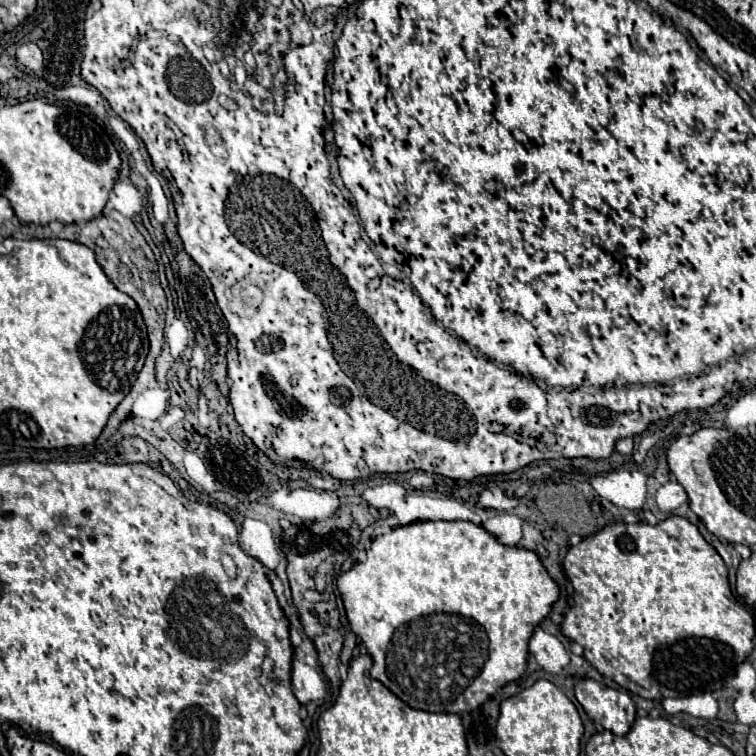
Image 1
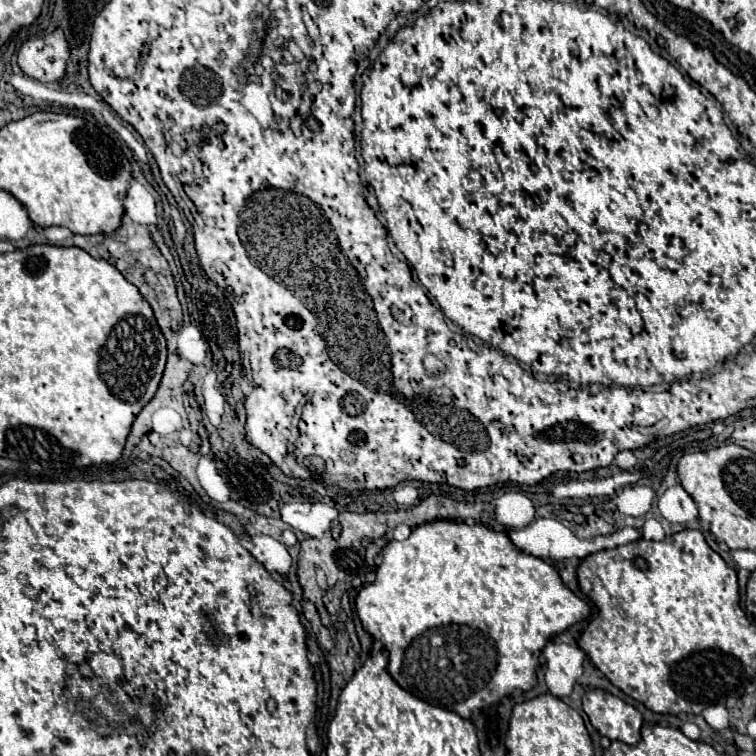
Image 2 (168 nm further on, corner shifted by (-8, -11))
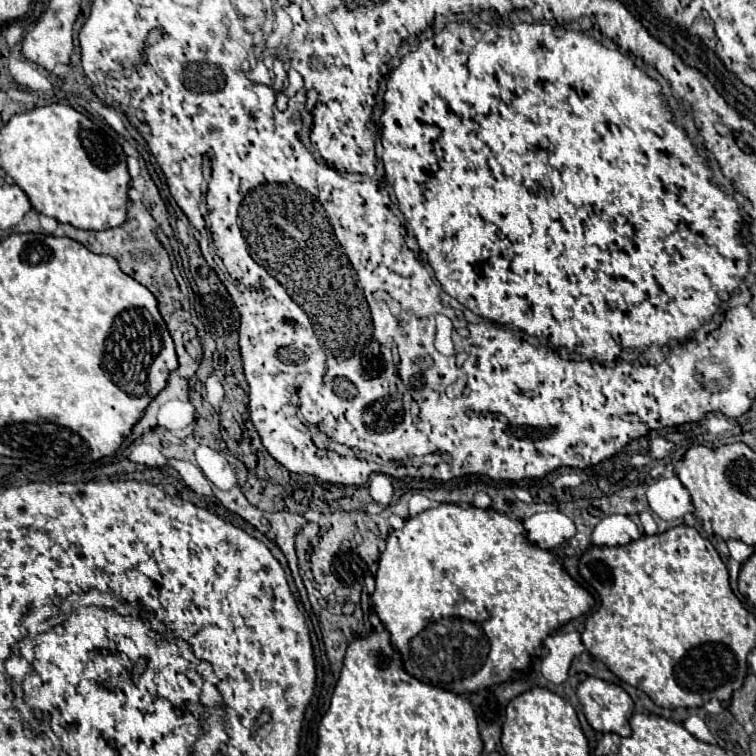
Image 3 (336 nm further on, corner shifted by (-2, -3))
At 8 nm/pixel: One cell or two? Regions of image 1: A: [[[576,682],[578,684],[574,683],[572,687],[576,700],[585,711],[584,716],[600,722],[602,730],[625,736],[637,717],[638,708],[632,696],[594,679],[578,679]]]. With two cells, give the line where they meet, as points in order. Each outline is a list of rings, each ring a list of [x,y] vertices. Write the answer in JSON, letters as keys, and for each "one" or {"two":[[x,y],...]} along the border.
{"A":"one"}

